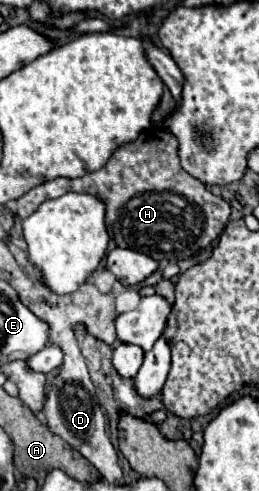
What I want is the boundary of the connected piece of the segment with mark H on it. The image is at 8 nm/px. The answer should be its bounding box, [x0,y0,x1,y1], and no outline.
[16,128,230,260]

